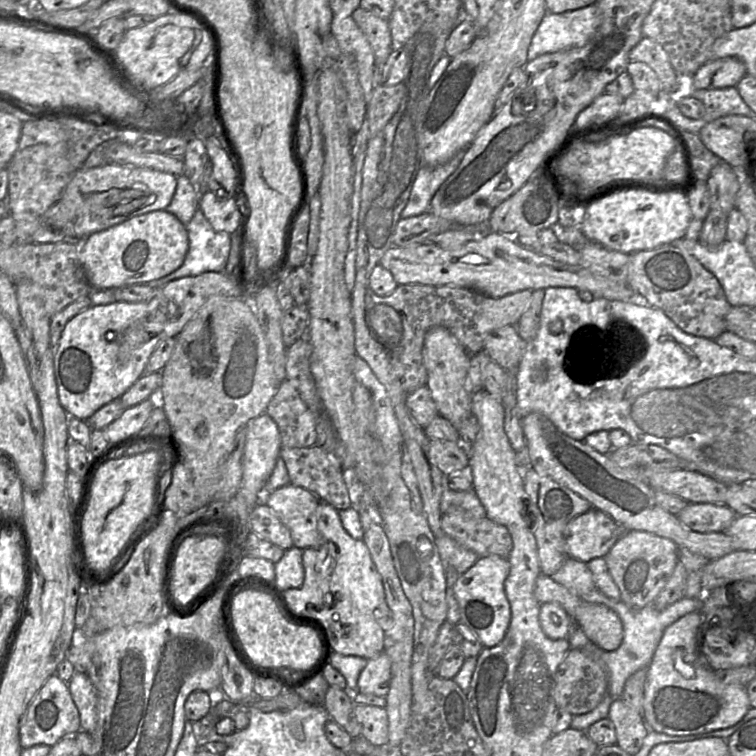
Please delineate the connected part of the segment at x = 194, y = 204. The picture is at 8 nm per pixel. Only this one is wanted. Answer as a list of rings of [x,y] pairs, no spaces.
[[[182,174],[177,176],[174,195],[165,210],[176,216],[186,226],[198,208],[198,201],[197,186]]]

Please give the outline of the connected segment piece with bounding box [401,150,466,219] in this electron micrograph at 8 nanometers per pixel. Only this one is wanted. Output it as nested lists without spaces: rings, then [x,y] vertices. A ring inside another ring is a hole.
[[[466,150],[456,153],[448,162],[436,167],[423,165],[414,181],[408,203],[401,219],[418,216],[429,211],[430,203],[440,186],[457,169]]]

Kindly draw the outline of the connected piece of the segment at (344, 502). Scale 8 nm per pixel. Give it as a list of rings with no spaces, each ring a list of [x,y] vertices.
[[[283,447],[280,450],[290,483],[303,487],[314,493],[321,501],[327,502],[338,511],[350,508],[351,495],[346,484],[344,473],[337,461],[322,447]]]

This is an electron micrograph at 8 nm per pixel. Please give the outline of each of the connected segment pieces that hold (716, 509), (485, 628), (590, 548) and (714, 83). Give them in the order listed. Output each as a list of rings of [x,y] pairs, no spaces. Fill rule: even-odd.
[[[688,503],[676,516],[693,531],[710,533],[726,531],[737,515],[724,504]]]
[[[498,555],[482,556],[459,577],[453,587],[461,614],[459,623],[464,623],[484,647],[498,645],[510,625],[511,608],[504,587],[509,571],[507,558]]]
[[[592,508],[567,525],[566,551],[570,557],[588,563],[594,558],[605,557],[624,532],[611,516]]]
[[[732,57],[708,61],[692,76],[693,87],[700,89],[723,89],[736,87],[747,74],[745,64]]]

